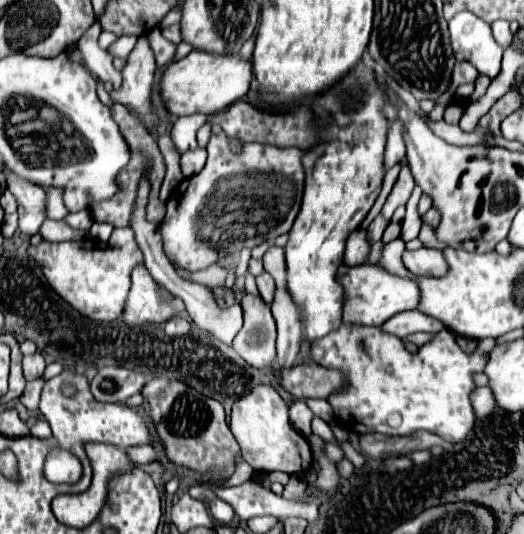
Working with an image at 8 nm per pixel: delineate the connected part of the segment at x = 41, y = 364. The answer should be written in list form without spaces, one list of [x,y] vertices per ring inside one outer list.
[[[32,354],[32,356],[24,356],[22,360],[22,368],[24,368],[24,378],[26,380],[36,380],[44,374],[44,368],[46,368],[46,362],[44,362],[44,356],[42,354]]]

